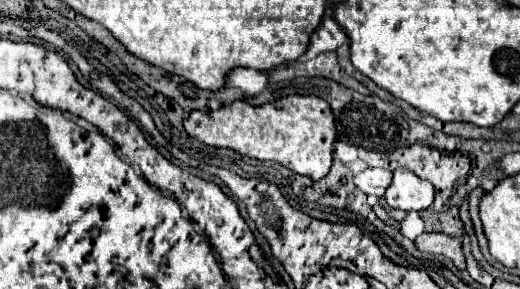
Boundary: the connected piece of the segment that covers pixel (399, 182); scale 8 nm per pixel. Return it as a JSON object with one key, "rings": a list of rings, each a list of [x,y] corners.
{"rings":[[[398,168],[394,170],[392,186],[386,190],[386,202],[390,208],[420,212],[434,202],[434,186],[410,170]]]}

